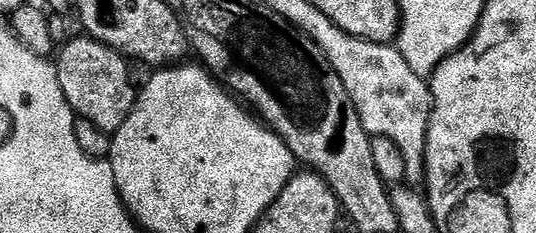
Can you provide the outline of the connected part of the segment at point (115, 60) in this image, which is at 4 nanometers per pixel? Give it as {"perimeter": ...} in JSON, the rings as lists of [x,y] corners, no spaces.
{"perimeter":[[[80,39],[71,41],[62,50],[61,57],[56,57],[59,86],[63,86],[67,102],[80,119],[95,122],[99,130],[112,134],[127,122],[127,114],[133,109],[135,87],[129,77],[130,61],[97,40]]]}

